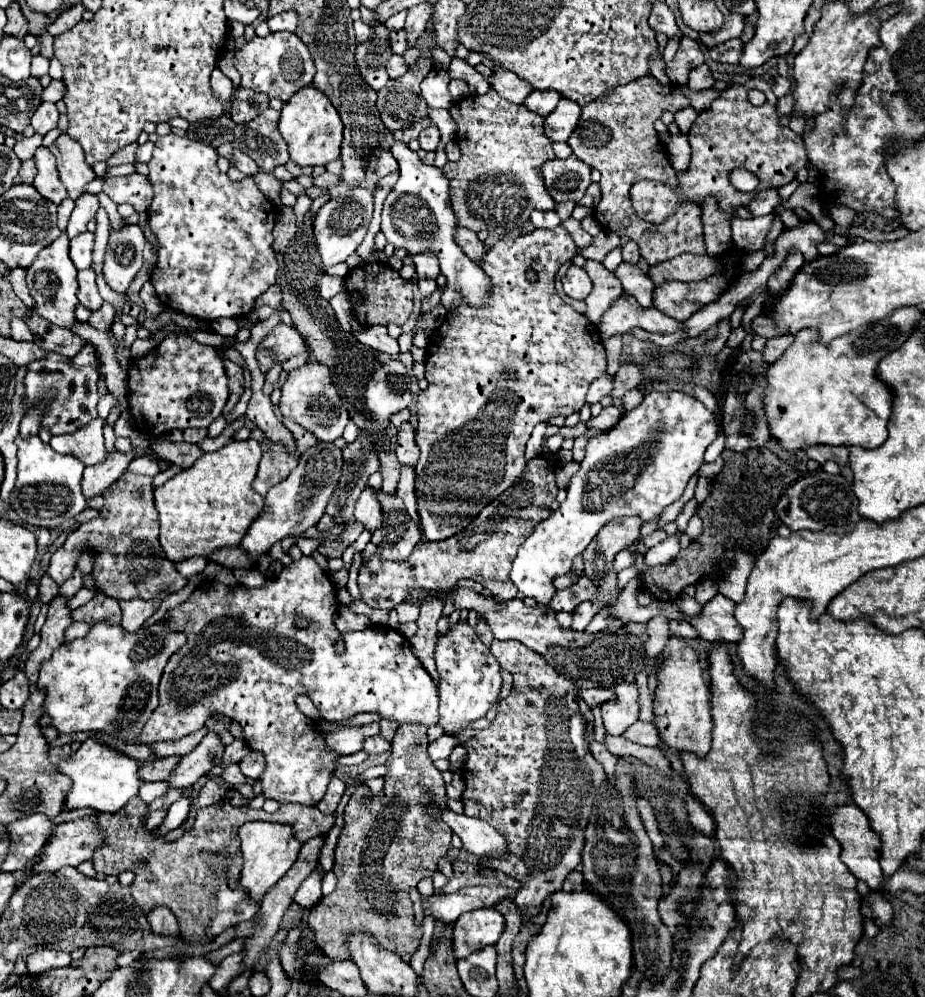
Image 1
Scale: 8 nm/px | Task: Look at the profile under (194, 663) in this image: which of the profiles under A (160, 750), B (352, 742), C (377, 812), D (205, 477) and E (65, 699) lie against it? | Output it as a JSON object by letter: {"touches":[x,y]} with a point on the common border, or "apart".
{"A":{"touches":[178,739]},"B":{"touches":[330,747]},"C":{"touches":[414,723]},"D":"apart","E":{"touches":[162,672]}}

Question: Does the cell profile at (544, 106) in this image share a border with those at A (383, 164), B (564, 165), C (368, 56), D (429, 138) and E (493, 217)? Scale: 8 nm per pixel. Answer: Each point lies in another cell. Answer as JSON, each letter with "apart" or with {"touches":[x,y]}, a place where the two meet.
{"A":"apart","B":"apart","C":"apart","D":"apart","E":{"touches":[531,110]}}

